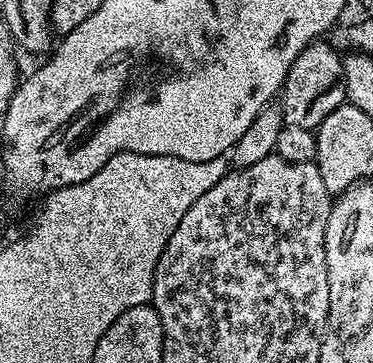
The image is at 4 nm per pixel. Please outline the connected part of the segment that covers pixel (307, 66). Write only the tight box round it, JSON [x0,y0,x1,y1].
[277,42,349,130]

